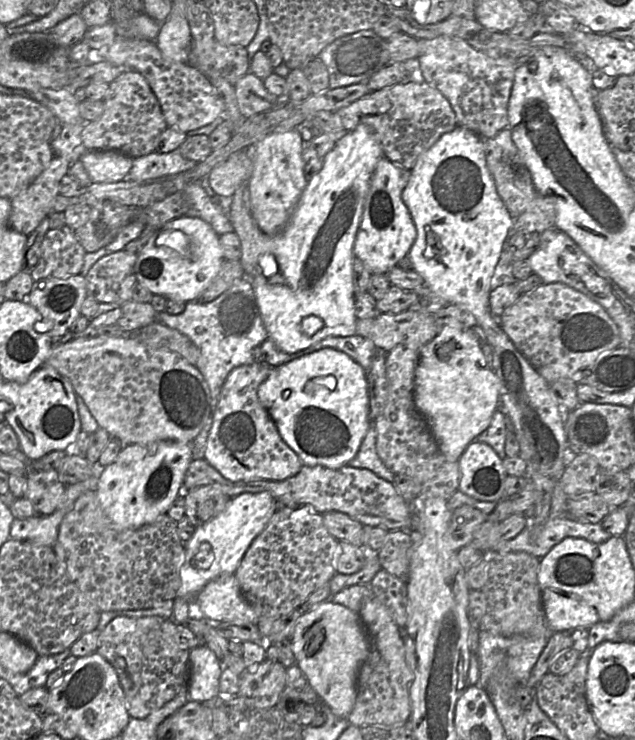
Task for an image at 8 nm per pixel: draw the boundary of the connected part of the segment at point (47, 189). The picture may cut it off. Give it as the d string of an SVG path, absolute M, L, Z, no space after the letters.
M55 156L45 170L22 192L11 198L11 211L8 217L10 227L24 235L30 235L47 216L51 229L61 228L65 224L64 212L52 213L55 198L59 195L59 184L69 173L71 164L63 157Z

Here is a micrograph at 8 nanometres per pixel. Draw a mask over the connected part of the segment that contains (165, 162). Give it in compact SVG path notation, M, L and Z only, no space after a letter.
M179 148L168 153L152 152L133 158L133 166L130 172L121 181L152 181L163 176L191 170L197 164L197 162L183 157Z

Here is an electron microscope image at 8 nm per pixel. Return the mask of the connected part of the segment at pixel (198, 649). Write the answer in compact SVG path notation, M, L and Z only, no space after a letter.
M202 643L190 650L189 659L189 701L203 703L220 695L219 679L223 667L215 653Z

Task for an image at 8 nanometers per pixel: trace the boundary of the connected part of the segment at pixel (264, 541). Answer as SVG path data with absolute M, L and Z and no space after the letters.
M311 505L277 510L241 559L235 577L259 618L279 618L304 603L336 574L339 541L330 534L323 516Z

